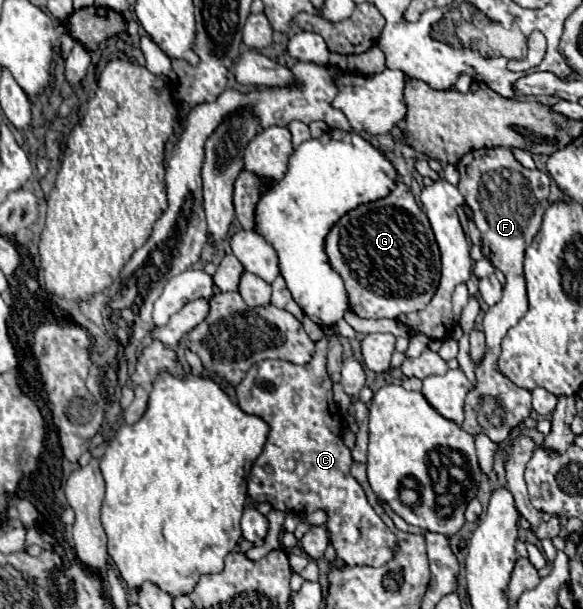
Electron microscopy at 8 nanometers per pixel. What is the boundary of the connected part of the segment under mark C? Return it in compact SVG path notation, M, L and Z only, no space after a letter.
M322 332L322 338L316 342L316 352L308 364L292 364L286 360L262 360L254 364L244 380L236 388L238 406L248 412L256 414L268 422L270 434L268 442L252 466L248 476L248 494L256 502L270 502L272 508L296 514L310 514L314 510L324 510L328 514L326 528L330 530L332 546L338 558L346 566L384 566L396 548L396 536L388 530L388 526L380 520L380 516L372 510L366 500L362 486L350 474L352 454L342 442L342 416L334 402L332 382L326 374L326 356L328 356L328 334Z

